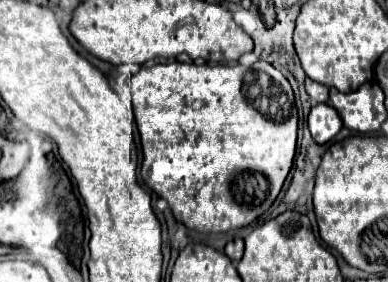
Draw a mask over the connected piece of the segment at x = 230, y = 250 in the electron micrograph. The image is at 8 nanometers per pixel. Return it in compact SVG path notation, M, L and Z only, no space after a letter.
M236 238L225 245L225 255L233 261L239 263L239 259L243 257L243 239Z

